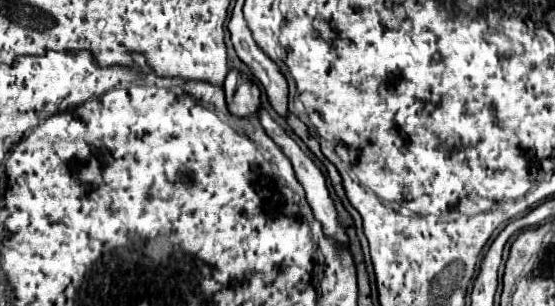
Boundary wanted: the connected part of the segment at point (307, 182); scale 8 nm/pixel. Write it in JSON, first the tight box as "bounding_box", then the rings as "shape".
{"bounding_box":[259,106,347,244],"shape":[[[265,106],[259,108],[259,118],[261,118],[261,124],[263,124],[265,132],[283,148],[283,152],[287,152],[287,158],[291,160],[291,164],[293,164],[293,168],[295,168],[295,176],[299,176],[299,182],[303,184],[303,188],[305,188],[305,192],[307,192],[307,202],[309,202],[309,206],[313,208],[315,218],[325,226],[327,236],[331,236],[331,238],[335,238],[335,240],[347,244],[347,236],[345,236],[343,228],[339,226],[339,222],[337,222],[337,212],[335,212],[335,206],[333,206],[333,200],[331,200],[331,196],[329,196],[329,190],[327,190],[327,184],[325,184],[325,176],[321,174],[321,170],[319,170],[319,168],[315,166],[315,162],[301,150],[301,146],[285,132],[285,128],[281,128],[281,126],[271,118],[271,114],[267,112]]]}

